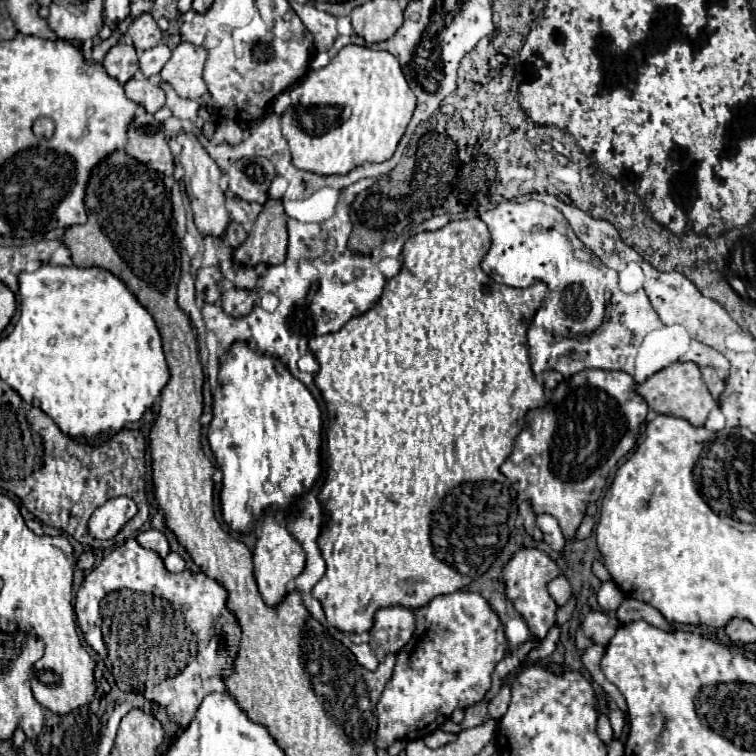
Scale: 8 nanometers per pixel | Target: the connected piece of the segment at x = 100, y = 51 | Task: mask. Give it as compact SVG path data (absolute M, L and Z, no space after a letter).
M112 34L108 40L104 40L100 46L92 46L92 44L82 44L82 42L72 42L76 46L82 46L84 48L84 54L88 60L94 60L94 62L102 62L104 54L118 42L118 34Z

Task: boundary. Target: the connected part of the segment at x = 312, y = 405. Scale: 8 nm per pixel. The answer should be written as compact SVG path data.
M234 342L220 362L208 442L224 474L222 518L232 530L248 534L268 514L268 506L286 516L290 502L314 486L320 474L322 414L310 390L278 358Z

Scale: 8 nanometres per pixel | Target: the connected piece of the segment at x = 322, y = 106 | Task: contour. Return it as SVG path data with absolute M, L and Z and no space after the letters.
M344 46L328 66L310 70L292 90L292 104L282 114L282 134L288 140L292 164L320 176L344 176L362 162L386 162L416 108L398 60L386 50Z

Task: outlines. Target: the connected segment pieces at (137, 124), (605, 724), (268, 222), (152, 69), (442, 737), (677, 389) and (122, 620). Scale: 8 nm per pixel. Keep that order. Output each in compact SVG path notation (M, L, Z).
M138 110L134 122L130 122L126 154L156 172L162 172L166 176L174 174L174 158L164 136L164 126L144 110Z
M606 714L598 716L598 728L596 730L598 730L598 736L600 736L600 740L604 744L610 744L614 740L614 734L612 734L612 728L610 728L610 720L608 720Z
M268 200L264 204L264 210L260 212L260 216L256 218L254 228L248 234L246 242L240 244L234 250L234 256L232 256L234 264L242 264L242 266L256 266L260 262L264 262L268 266L282 264L284 258L286 258L286 242L288 242L288 236L286 236L286 214L284 214L284 208L282 208L280 200Z
M158 44L158 46L140 54L140 58L138 58L140 60L140 72L146 78L156 76L162 70L162 66L168 62L168 58L170 58L170 48L166 44Z
M436 730L434 734L430 734L430 736L426 736L424 738L424 744L428 746L428 748L440 748L440 746L444 746L444 744L450 744L454 738L456 738L456 734L446 734L446 732L442 732L442 730Z
M674 362L666 370L656 372L646 382L636 386L636 394L644 396L650 408L654 410L654 398L656 398L656 414L670 414L688 420L694 426L704 426L708 412L716 406L716 400L708 392L700 368L694 362Z
M128 538L122 546L114 548L94 570L90 570L82 582L82 586L78 588L76 592L76 600L74 600L74 612L76 612L76 620L78 620L78 626L84 634L84 640L88 646L94 648L94 652L106 662L106 666L110 666L110 672L116 680L116 686L122 690L122 692L138 692L142 694L146 700L152 700L152 702L158 702L160 706L166 708L166 714L170 718L170 722L186 728L194 714L196 714L196 708L200 706L202 698L210 692L222 692L226 694L226 684L224 684L224 678L228 678L232 672L234 672L234 660L238 656L238 650L240 650L240 626L234 618L234 614L228 610L226 606L226 598L228 598L228 592L226 588L218 582L218 580L212 580L208 578L204 572L196 572L192 574L190 570L182 570L178 574L172 574L164 568L164 562L162 558L154 552L154 550L146 550L142 548L134 538Z

